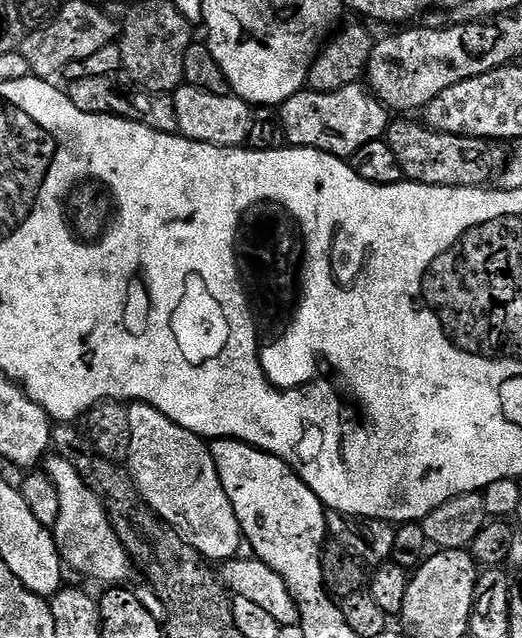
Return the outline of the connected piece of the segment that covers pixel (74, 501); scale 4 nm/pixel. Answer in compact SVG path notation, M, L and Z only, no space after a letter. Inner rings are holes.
M59 456L47 459L46 473L58 488L58 524L54 527L56 547L60 549L61 559L69 567L73 566L80 574L104 584L124 584L128 573L134 567L133 559L124 547L124 541L116 534L108 519L102 499L82 480L82 476L70 464Z

